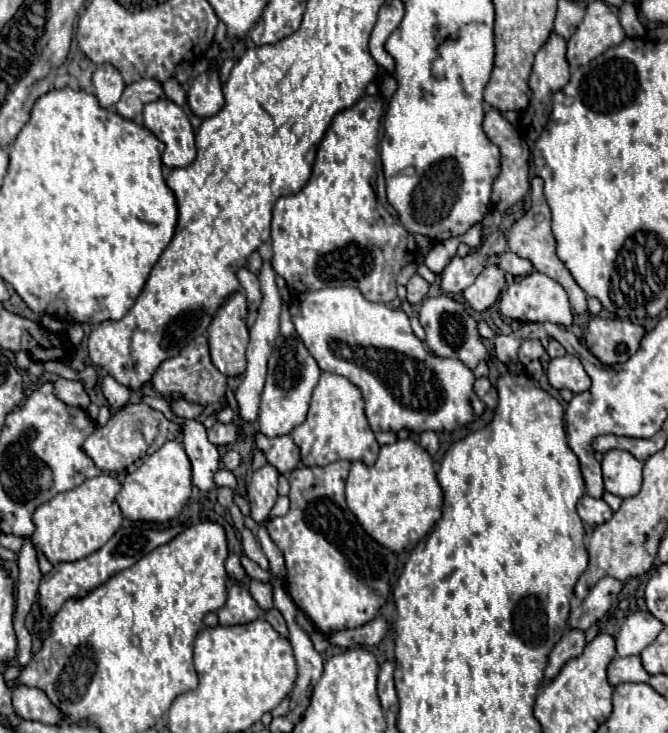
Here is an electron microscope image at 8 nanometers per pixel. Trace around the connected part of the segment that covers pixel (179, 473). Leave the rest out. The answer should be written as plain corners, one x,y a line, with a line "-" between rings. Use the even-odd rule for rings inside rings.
165,442
135,472
127,474
117,494
117,504
125,518
141,522
169,522
179,516
191,496
191,462
181,442

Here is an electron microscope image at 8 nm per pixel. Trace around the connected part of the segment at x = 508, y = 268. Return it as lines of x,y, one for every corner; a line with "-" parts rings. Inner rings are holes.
505,250
499,258
499,266
509,274
509,276
529,276
535,268
529,260
523,260
521,256
515,256
515,252

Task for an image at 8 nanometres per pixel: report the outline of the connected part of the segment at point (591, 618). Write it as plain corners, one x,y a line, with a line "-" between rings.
605,576
603,580
599,580
595,588
591,588
589,596
581,602
581,606
571,612
569,628
587,630
591,624
595,624
599,618
603,618
609,612
609,608
613,606
613,600
619,598
623,588
625,588
623,580
615,580
611,576

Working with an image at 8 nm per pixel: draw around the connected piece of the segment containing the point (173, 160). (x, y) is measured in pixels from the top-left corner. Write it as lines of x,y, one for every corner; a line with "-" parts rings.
167,98
151,102
143,108
143,124
165,144
165,166
183,168
195,160
195,134
181,106

